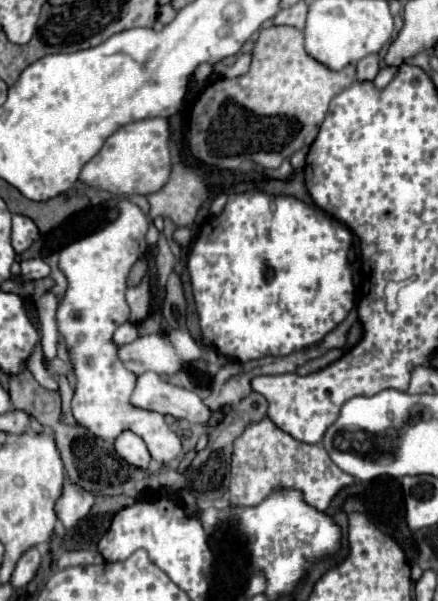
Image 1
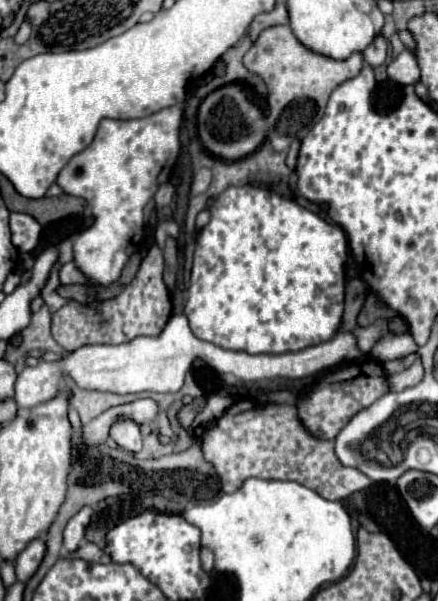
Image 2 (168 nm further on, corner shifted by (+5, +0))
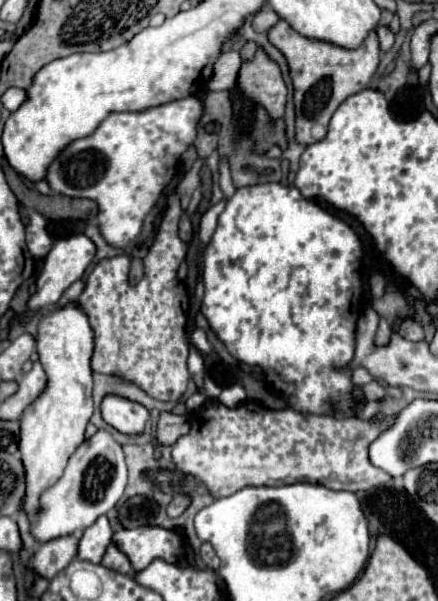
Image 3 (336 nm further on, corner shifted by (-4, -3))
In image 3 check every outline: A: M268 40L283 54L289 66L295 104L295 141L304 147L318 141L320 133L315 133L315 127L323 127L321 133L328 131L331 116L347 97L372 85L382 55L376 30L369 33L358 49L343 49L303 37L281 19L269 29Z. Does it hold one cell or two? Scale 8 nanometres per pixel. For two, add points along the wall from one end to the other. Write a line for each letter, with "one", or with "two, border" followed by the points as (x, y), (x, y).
A: one

